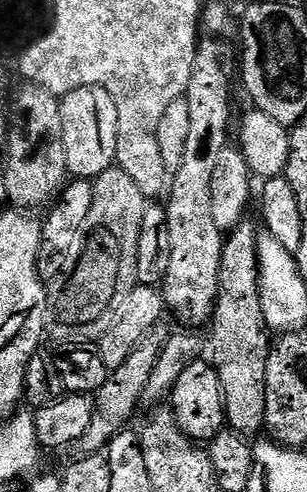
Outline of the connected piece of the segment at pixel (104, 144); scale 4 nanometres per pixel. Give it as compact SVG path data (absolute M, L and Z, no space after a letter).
M87 85L76 88L61 98L63 146L69 174L79 180L95 180L95 177L113 168L116 162L118 111L113 97L104 88Z

